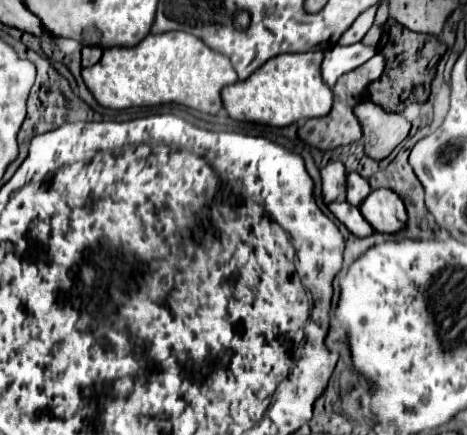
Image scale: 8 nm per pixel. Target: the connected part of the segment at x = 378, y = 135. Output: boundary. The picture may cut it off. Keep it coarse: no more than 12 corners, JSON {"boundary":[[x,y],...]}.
{"boundary":[[362,100],[364,152],[384,160],[408,136],[402,114]]}

